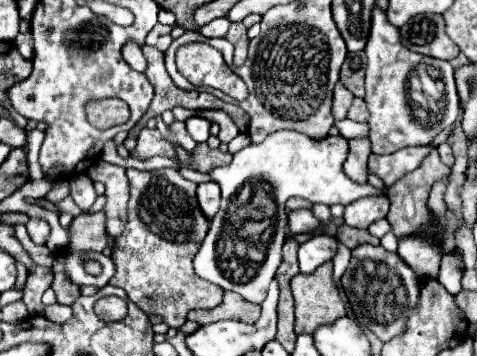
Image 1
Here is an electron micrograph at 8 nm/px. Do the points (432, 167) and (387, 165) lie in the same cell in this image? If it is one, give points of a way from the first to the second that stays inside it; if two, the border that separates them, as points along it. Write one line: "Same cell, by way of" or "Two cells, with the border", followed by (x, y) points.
Two cells, with the border (388, 189), (396, 182), (399, 182), (407, 173), (412, 173), (417, 167), (420, 167), (422, 160), (427, 157), (432, 146)

